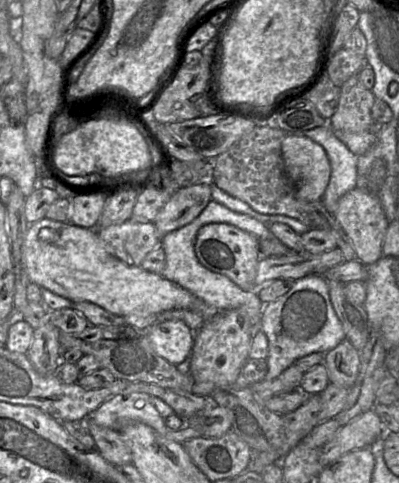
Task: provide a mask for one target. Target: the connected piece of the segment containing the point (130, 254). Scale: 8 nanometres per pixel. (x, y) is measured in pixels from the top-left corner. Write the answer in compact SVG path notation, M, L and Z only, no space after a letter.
M131 219L108 227L98 227L97 233L107 251L129 266L140 266L147 254L161 245L152 222L140 223Z

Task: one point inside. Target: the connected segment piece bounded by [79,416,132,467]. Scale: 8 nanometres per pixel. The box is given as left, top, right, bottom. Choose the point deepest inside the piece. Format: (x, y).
(109, 443)

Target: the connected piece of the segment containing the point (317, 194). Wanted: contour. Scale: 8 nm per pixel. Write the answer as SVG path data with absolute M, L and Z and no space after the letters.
M286 135L282 158L285 170L297 175L297 197L305 201L322 200L331 176L325 149L308 137Z

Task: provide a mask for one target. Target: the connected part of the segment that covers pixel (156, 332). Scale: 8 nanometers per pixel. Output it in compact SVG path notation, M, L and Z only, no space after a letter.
M168 320L153 325L147 336L153 350L169 363L177 365L192 352L195 331L181 320Z

